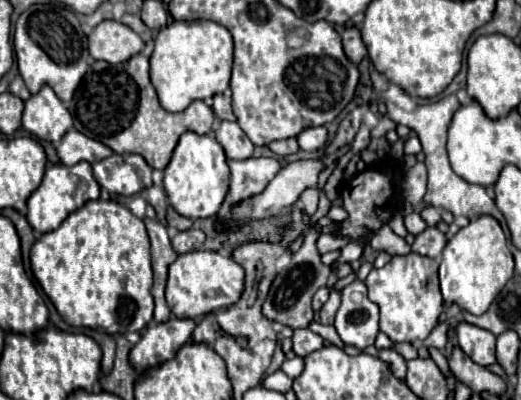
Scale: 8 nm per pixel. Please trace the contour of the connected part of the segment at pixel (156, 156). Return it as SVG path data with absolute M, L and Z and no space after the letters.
M143 53L119 65L95 61L77 87L69 113L79 133L105 143L115 153L137 153L151 169L167 167L181 133L209 133L215 121L213 109L205 101L193 101L181 113L165 111L149 81L149 59Z

